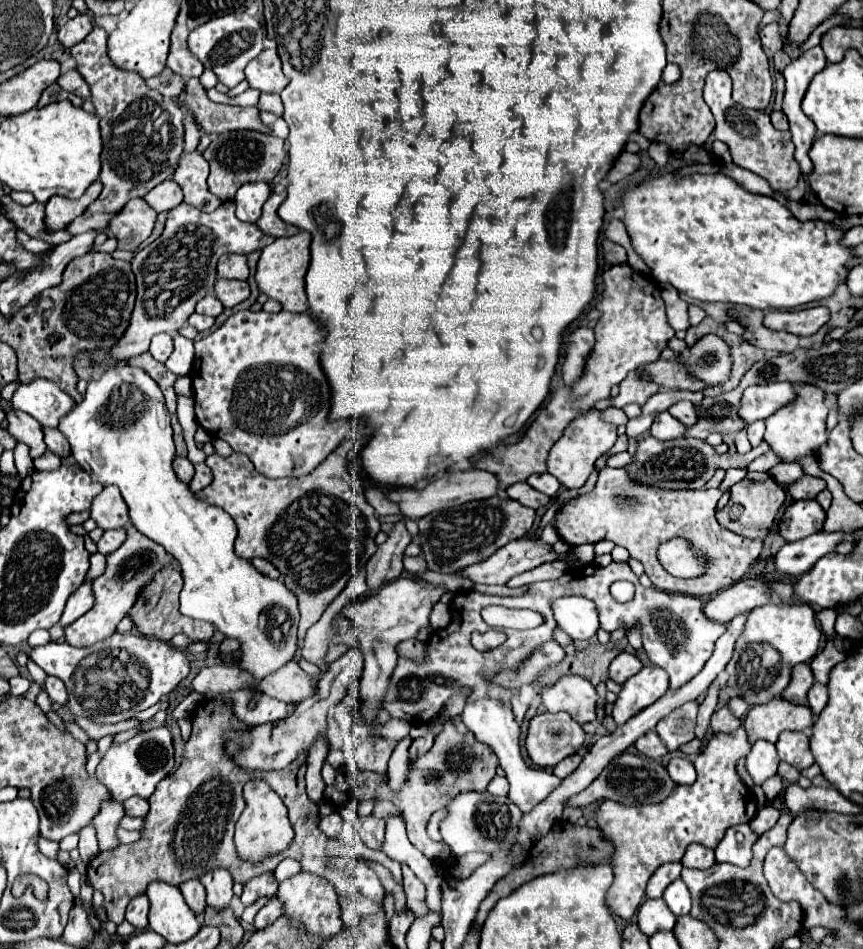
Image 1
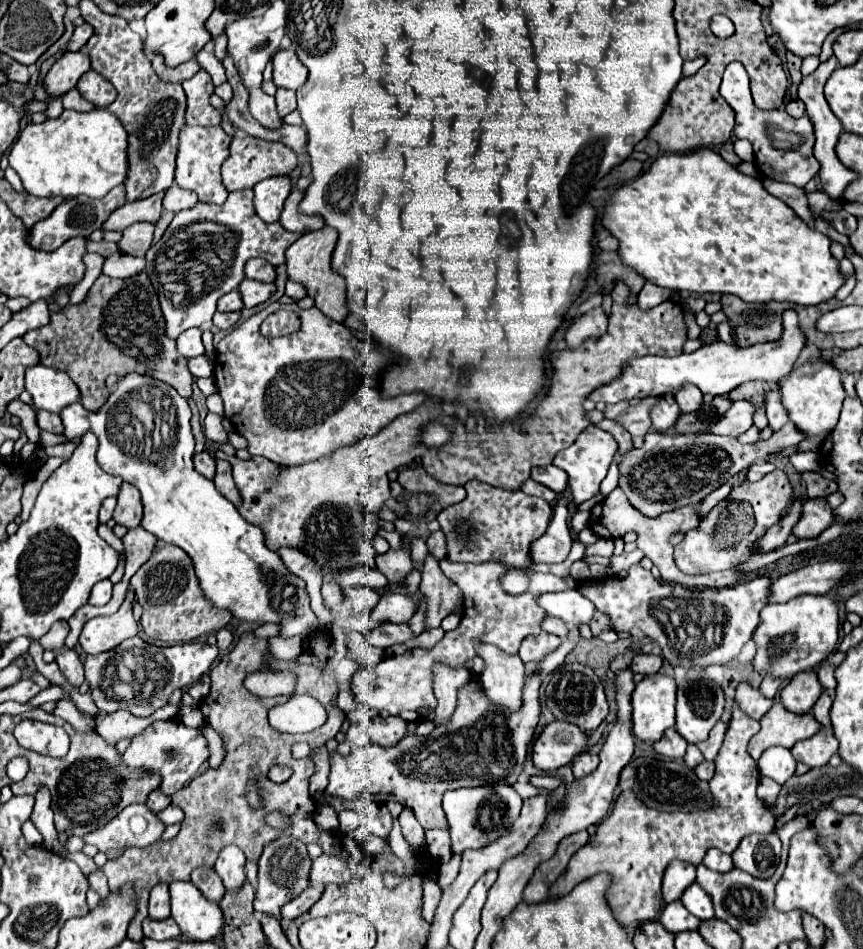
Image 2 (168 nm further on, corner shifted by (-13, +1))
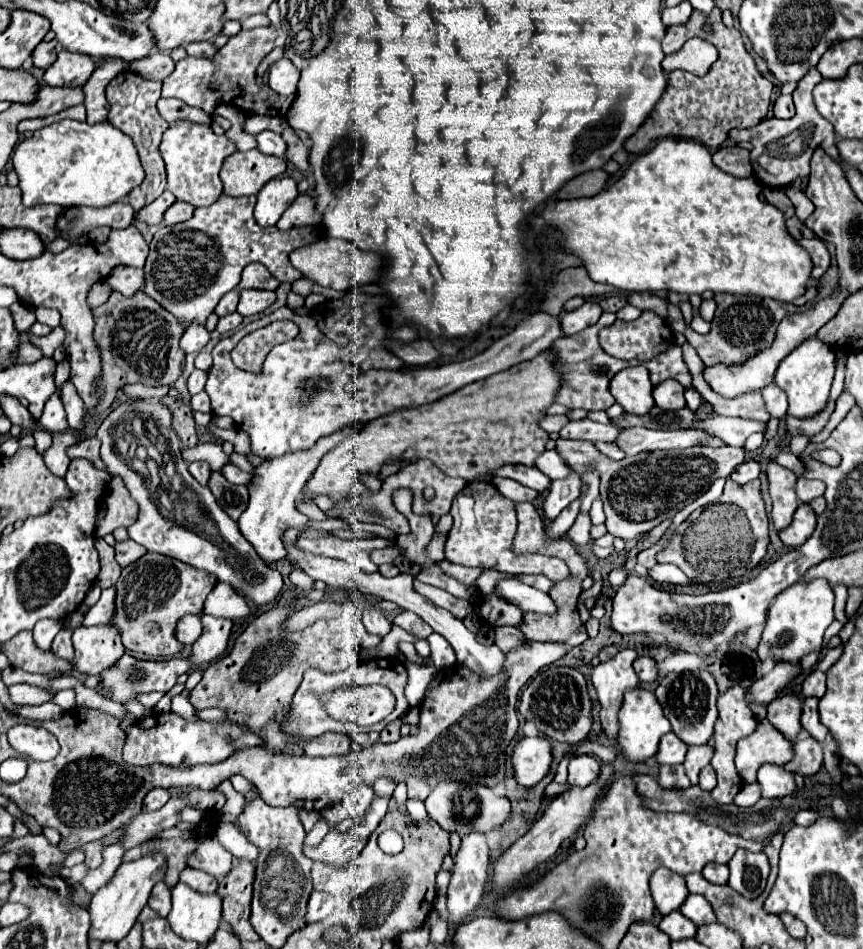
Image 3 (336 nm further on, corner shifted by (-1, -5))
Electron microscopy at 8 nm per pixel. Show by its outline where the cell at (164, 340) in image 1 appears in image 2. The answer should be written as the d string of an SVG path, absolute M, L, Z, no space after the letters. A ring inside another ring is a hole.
M188 329L184 333L178 335L176 339L176 349L182 357L196 357L204 353L204 345L202 345L202 329Z

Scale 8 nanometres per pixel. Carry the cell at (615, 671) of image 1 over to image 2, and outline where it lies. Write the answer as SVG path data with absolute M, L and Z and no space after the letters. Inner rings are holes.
M638 653L634 659L632 659L632 671L640 673L640 675L652 675L652 673L658 673L658 669L662 667L662 657L658 655L644 655L644 653Z

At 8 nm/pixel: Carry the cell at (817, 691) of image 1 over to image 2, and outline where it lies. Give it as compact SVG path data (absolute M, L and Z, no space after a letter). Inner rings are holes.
M824 689L822 695L820 695L820 699L816 701L816 705L812 709L814 717L822 725L826 725L826 727L830 727L830 707L832 707L832 701L834 701L834 689Z

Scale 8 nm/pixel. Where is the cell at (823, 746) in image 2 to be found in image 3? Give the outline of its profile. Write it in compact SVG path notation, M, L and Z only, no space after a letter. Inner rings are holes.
M808 737L808 739L798 739L794 743L794 757L784 765L786 771L798 773L802 777L816 775L822 767L822 745Z

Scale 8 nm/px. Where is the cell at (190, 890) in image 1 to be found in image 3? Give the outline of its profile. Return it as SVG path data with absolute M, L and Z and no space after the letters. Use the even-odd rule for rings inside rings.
M186 867L182 873L180 873L180 881L190 885L192 889L200 891L200 893L214 893L218 889L218 881L216 877L200 871L200 869L190 869Z

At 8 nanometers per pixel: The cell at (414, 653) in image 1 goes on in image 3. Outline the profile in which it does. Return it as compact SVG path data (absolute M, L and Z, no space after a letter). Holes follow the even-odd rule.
M364 609L362 611L362 623L368 633L372 635L388 635L392 629L392 623L386 619L386 615L380 609Z

